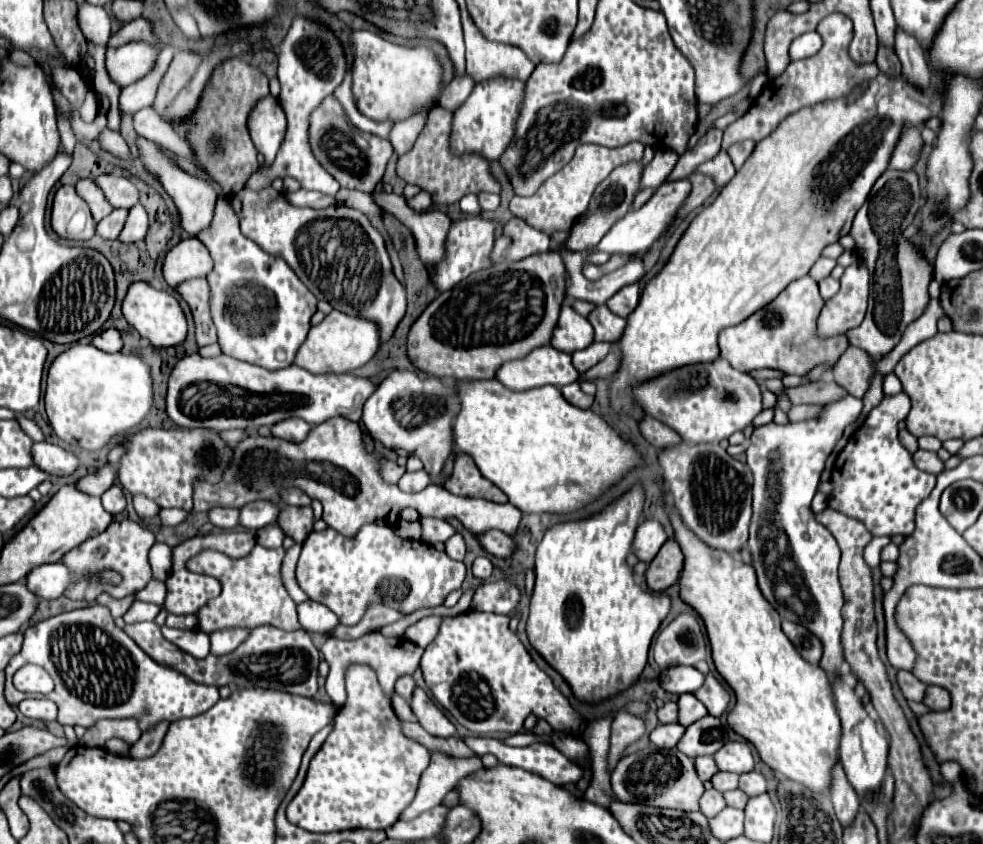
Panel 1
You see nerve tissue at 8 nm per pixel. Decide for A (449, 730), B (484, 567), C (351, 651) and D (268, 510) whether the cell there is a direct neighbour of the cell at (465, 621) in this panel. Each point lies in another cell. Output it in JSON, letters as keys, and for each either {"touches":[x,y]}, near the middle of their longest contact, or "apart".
{"A":{"touches":[438,704]},"B":"apart","C":{"touches":[421,657]},"D":"apart"}

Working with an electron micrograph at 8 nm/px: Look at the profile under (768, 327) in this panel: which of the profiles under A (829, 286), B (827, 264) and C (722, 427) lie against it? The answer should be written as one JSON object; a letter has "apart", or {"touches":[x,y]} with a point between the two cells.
{"A":{"touches":[819,292]},"B":{"touches":[813,277]},"C":{"touches":[733,367]}}

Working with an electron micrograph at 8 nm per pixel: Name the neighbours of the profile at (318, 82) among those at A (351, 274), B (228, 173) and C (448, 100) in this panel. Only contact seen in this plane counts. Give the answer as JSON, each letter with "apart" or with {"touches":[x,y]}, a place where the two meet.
{"A":{"touches":[256,189]},"B":{"touches":[251,175]},"C":"apart"}

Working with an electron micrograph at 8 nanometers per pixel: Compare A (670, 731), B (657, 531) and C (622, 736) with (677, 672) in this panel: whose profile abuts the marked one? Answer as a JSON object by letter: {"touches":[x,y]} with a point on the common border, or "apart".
{"A":"apart","B":"apart","C":"apart"}

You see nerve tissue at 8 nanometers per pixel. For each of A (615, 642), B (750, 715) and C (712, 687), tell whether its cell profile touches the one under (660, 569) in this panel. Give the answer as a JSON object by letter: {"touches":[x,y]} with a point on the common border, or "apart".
{"A":{"touches":[654,589]},"B":{"touches":[683,557]},"C":"apart"}

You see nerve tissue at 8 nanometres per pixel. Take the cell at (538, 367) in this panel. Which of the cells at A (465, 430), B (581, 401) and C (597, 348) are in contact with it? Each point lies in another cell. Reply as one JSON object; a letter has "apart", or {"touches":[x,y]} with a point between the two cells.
{"A":{"touches":[527,388]},"B":{"touches":[569,383]},"C":{"touches":[573,364]}}

